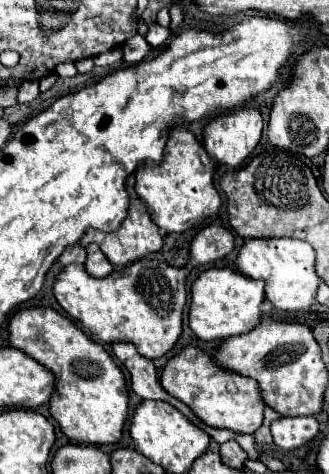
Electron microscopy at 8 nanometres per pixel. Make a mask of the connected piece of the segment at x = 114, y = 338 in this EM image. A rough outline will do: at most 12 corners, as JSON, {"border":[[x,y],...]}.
{"border":[[203,228],[185,268],[143,258],[93,278],[67,266],[53,294],[101,342],[149,360],[183,332],[185,280],[235,236]]}

